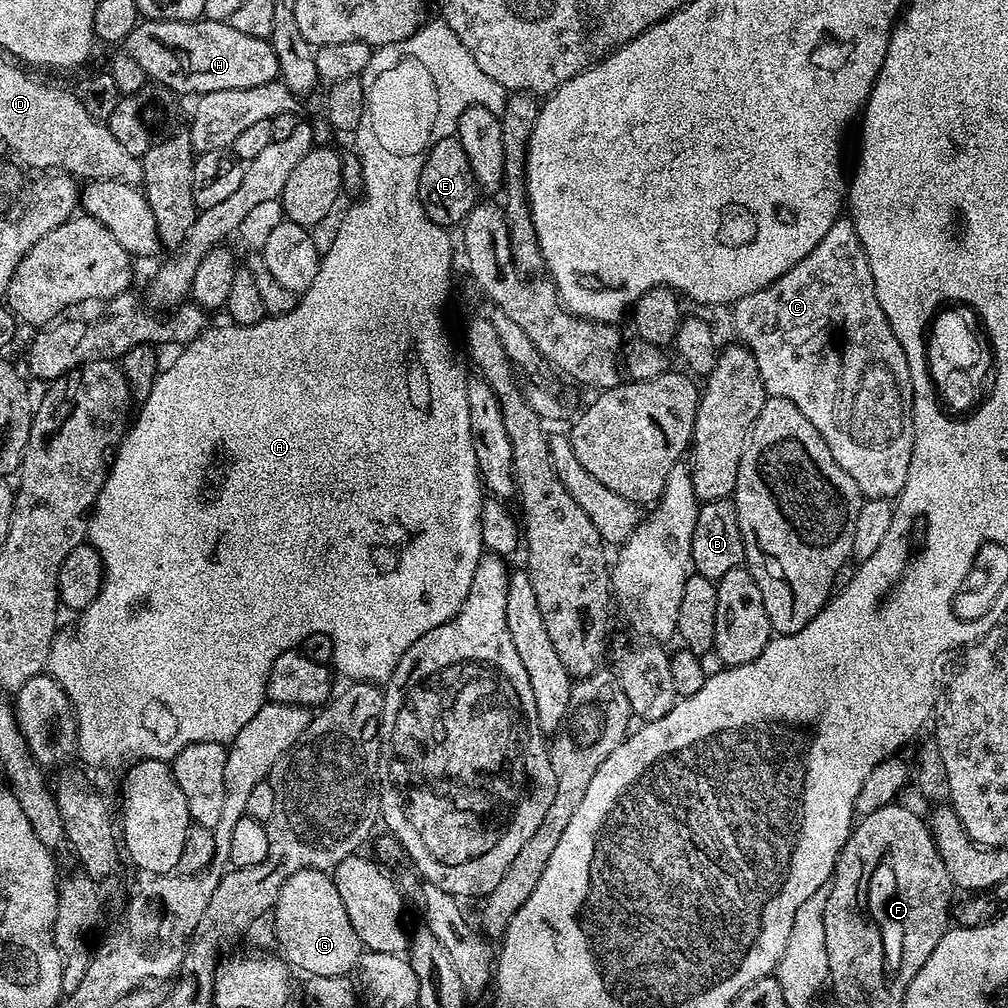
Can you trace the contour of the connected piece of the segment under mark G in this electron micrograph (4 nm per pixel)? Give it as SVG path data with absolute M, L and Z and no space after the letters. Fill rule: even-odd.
M303 868L298 874L290 874L282 882L274 911L276 943L283 959L293 969L301 968L308 976L348 976L357 967L362 945L327 871Z

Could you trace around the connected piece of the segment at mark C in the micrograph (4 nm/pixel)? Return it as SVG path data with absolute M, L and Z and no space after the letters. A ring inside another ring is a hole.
M851 219L836 220L834 226L830 226L830 230L826 230L826 238L822 238L822 242L818 242L818 246L814 246L814 250L810 250L810 254L806 254L806 258L802 258L802 262L798 262L798 266L786 270L786 274L782 274L782 278L770 282L770 286L766 286L762 290L754 290L754 294L746 294L746 298L731 305L730 312L732 312L732 324L736 327L737 334L740 335L737 336L739 343L750 349L758 362L758 374L762 374L764 389L768 391L769 396L790 398L790 402L794 402L794 406L798 406L798 410L802 410L802 414L806 414L806 418L810 418L810 422L814 422L814 430L818 430L818 434L822 434L826 446L830 446L830 454L834 454L834 462L838 462L838 466L842 466L842 470L846 470L846 474L850 474L850 478L854 478L861 497L870 500L891 501L899 496L900 491L906 486L906 474L910 470L910 454L912 453L910 366L906 362L906 354L902 354L902 346L898 342L886 314L882 314L882 306L878 306L878 294L874 290L870 262L866 258L866 250L858 238L858 230Z

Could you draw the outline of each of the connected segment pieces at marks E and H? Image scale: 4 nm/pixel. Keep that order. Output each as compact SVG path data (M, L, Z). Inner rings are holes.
M447 136L438 142L426 154L422 172L418 178L418 198L426 210L426 218L438 226L449 230L463 225L470 210L477 204L478 185L470 170L470 158L462 150L462 142L456 136Z
M141 19L132 33L122 41L123 51L128 53L138 66L142 66L145 77L172 92L194 92L193 94L206 93L216 90L238 90L262 86L280 75L278 60L274 54L271 43L262 38L250 38L250 34L242 34L234 30L222 20L150 20Z

